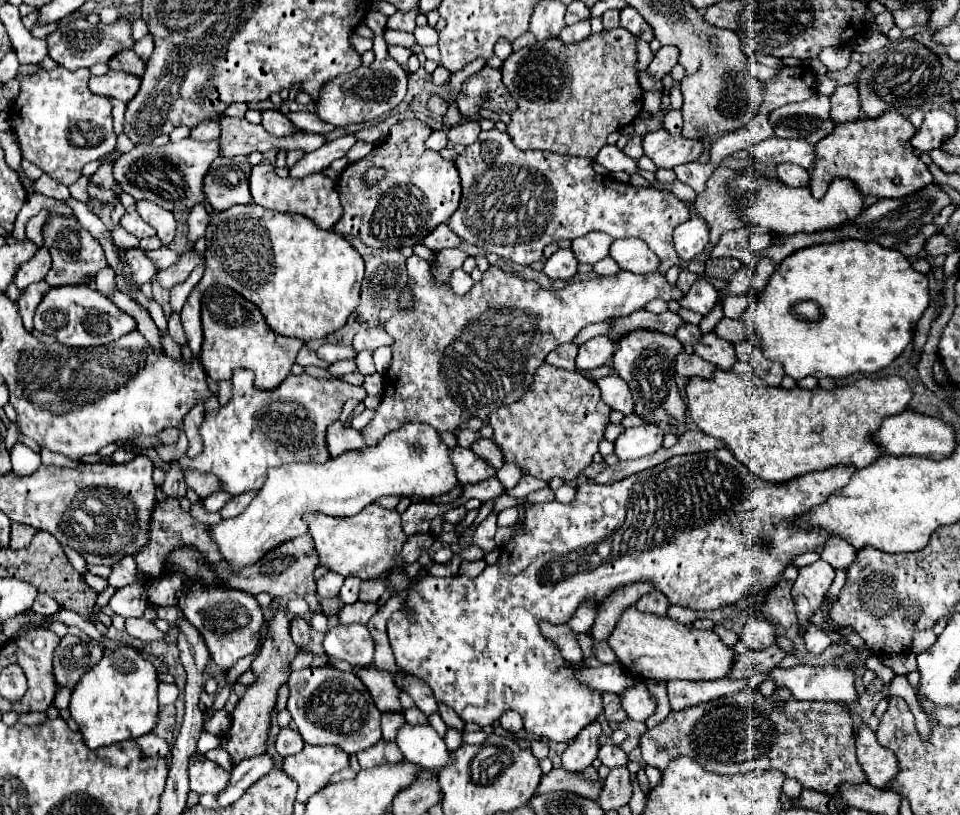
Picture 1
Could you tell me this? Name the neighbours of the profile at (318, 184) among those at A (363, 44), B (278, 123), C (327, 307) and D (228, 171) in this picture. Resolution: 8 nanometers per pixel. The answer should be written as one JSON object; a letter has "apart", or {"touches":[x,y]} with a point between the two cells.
{"A":"apart","B":"apart","C":{"touches":[293,213]},"D":{"touches":[248,185]}}

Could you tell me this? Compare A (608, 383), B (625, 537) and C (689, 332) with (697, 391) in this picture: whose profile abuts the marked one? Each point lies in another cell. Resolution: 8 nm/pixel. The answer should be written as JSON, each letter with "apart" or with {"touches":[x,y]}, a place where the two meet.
{"A":"apart","B":{"touches":[788,481]},"C":"apart"}

